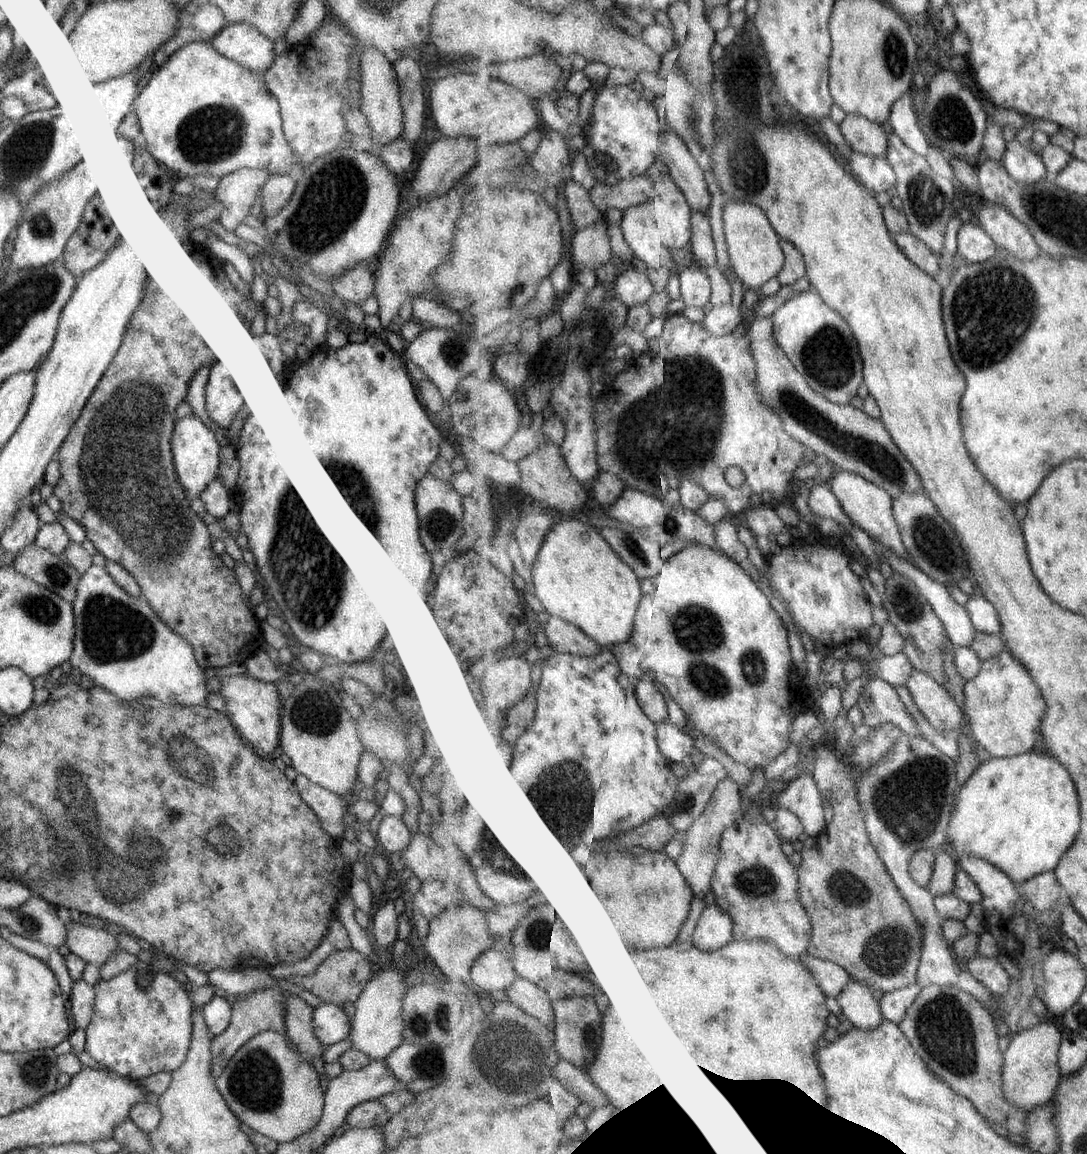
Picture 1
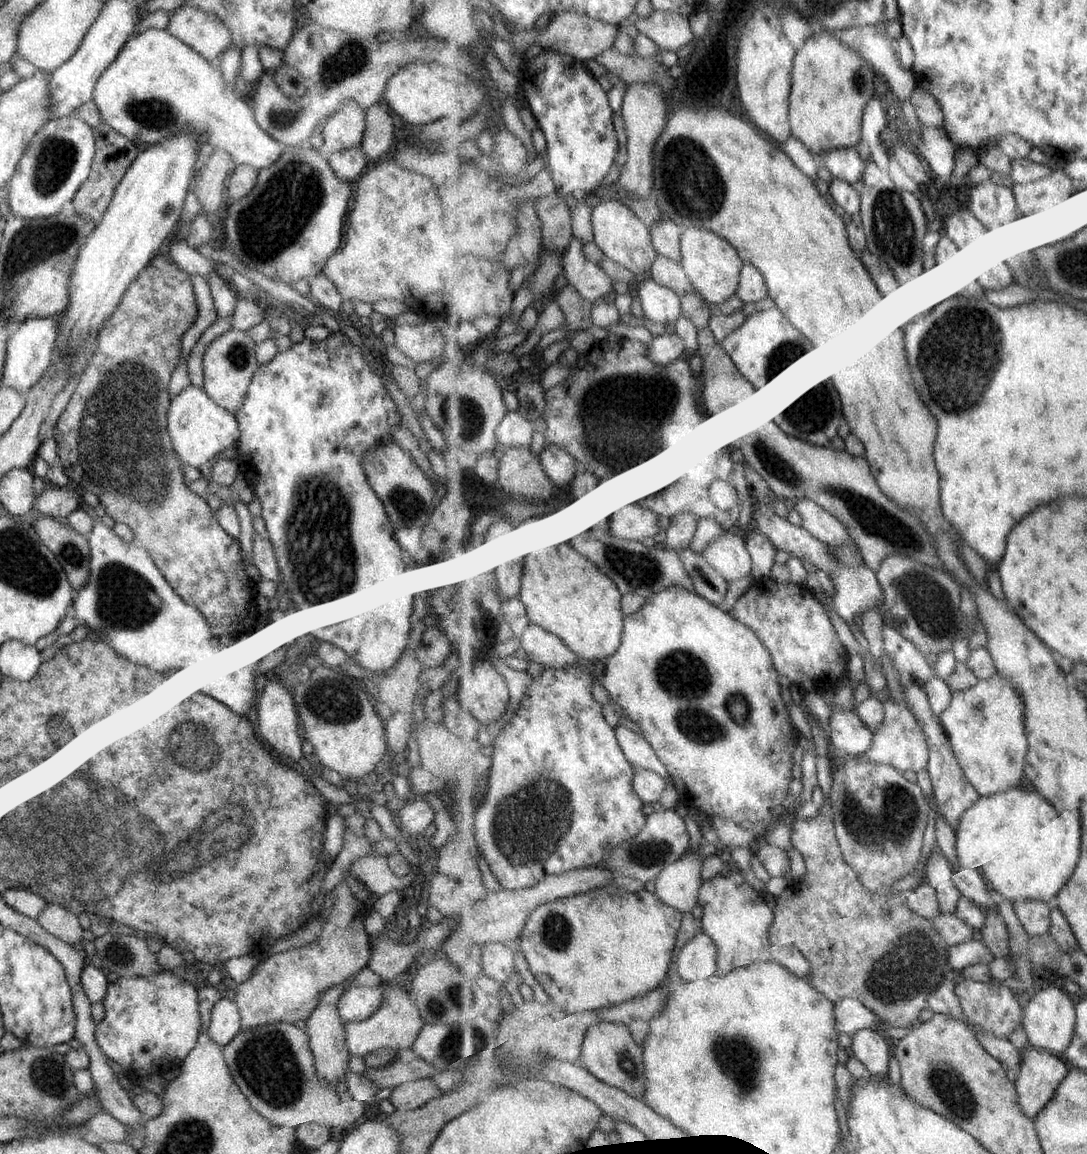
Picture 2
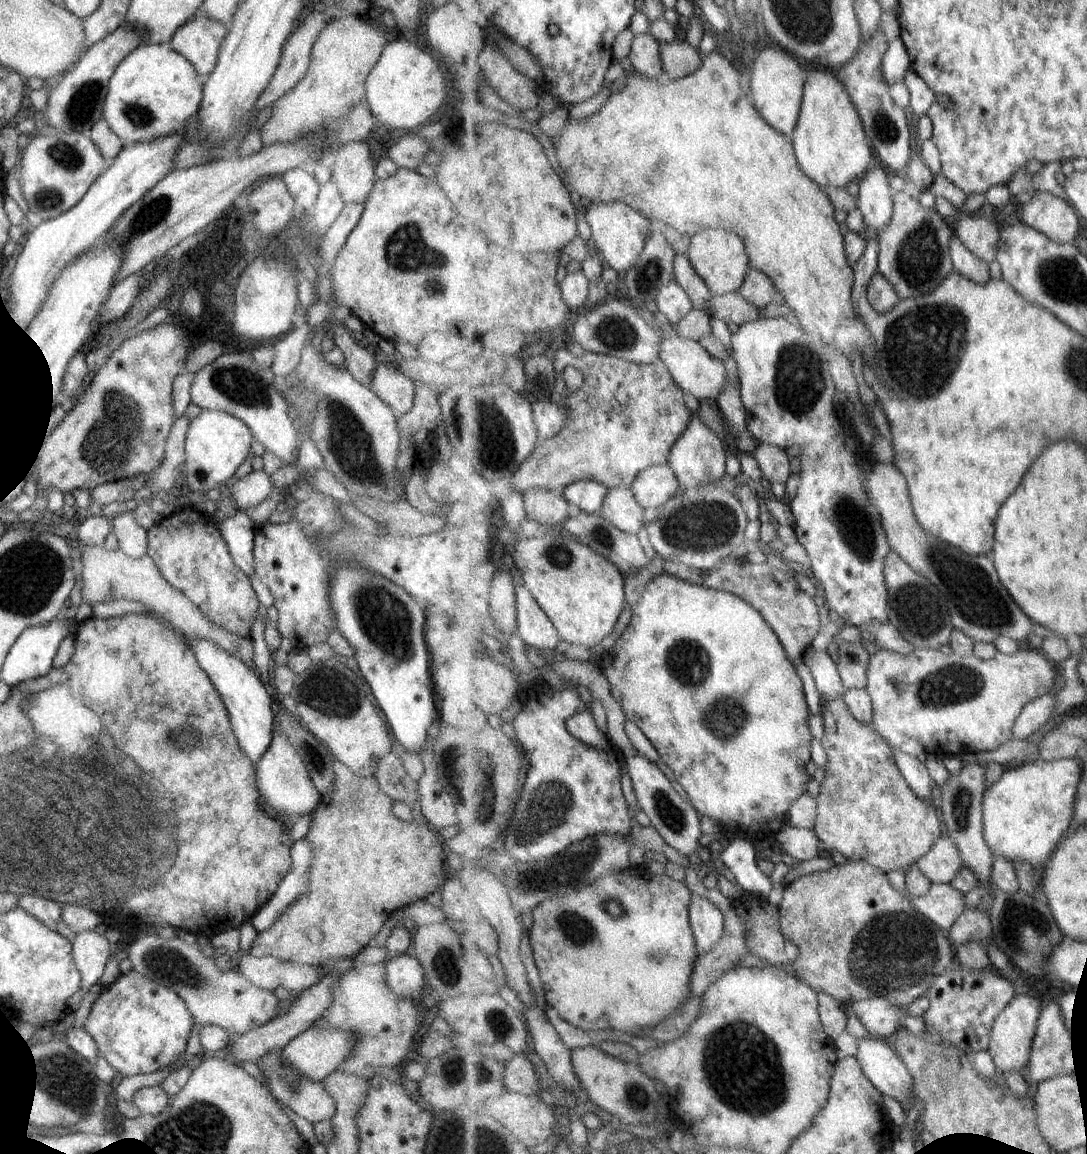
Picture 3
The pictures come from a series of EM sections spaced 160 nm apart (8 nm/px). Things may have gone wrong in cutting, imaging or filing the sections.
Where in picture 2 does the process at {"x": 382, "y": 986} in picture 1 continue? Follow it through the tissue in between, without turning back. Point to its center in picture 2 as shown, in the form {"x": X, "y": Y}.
{"x": 395, "y": 1026}

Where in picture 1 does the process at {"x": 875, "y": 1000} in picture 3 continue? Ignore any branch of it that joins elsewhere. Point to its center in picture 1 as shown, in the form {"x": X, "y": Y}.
{"x": 832, "y": 978}

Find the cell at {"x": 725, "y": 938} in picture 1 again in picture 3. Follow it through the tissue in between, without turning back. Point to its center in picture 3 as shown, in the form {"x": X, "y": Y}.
{"x": 707, "y": 921}

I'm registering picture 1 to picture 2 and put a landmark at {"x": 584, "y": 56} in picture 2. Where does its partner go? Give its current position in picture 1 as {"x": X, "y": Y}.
{"x": 619, "y": 58}

